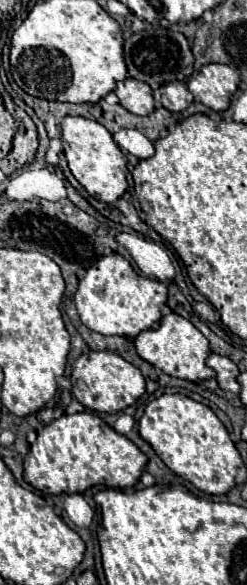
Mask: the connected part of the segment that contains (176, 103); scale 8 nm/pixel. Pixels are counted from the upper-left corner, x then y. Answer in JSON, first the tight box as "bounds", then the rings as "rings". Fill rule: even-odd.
{"bounds":[161,82,193,112],"rings":[[[171,82],[163,86],[161,104],[171,112],[181,112],[193,102],[193,94],[187,90],[185,82]]]}

